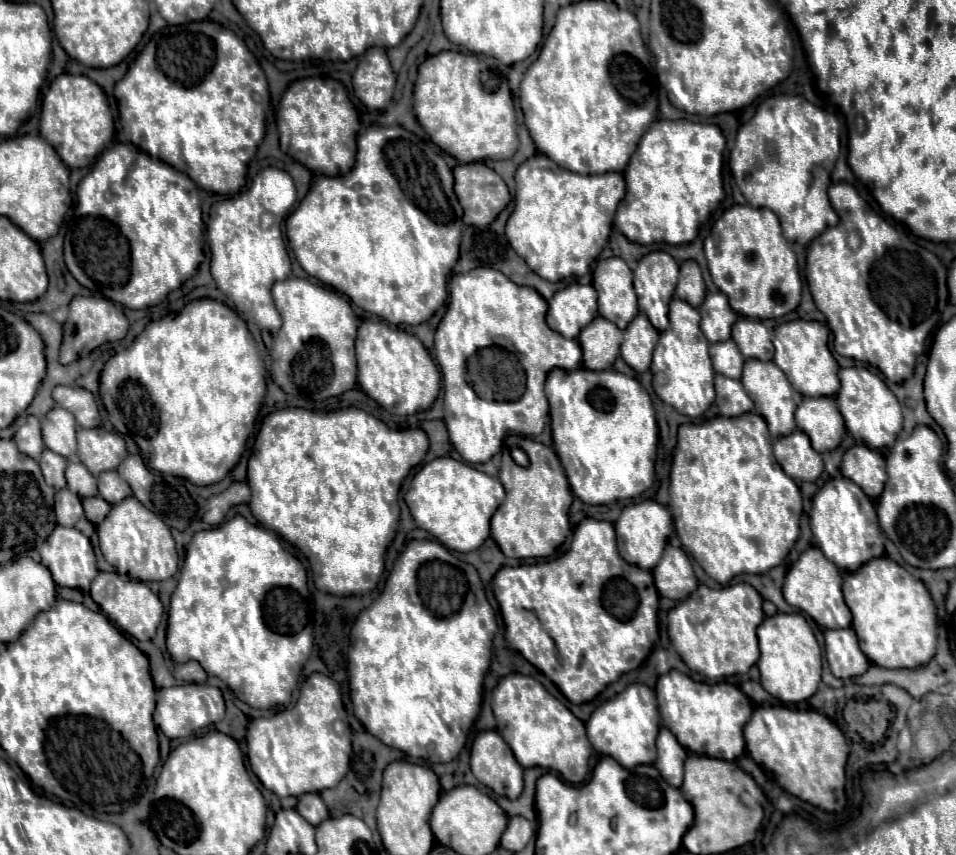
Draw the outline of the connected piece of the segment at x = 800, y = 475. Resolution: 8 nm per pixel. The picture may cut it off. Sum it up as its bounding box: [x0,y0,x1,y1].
[774,430,822,482]

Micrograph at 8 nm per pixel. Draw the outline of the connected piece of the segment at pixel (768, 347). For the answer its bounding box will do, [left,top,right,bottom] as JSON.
[732,318,774,360]

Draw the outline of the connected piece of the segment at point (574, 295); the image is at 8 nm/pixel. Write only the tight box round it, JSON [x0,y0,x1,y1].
[546,282,596,338]

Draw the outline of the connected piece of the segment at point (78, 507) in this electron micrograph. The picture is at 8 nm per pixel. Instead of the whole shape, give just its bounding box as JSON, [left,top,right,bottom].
[54,488,84,526]

